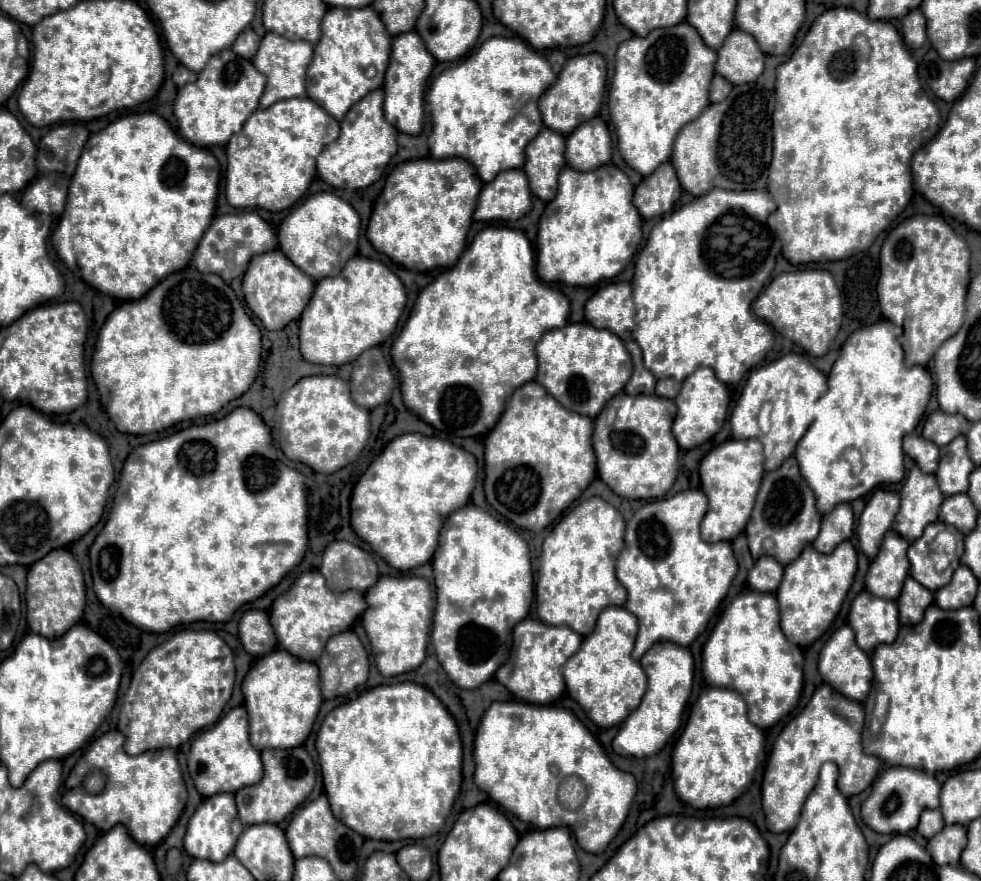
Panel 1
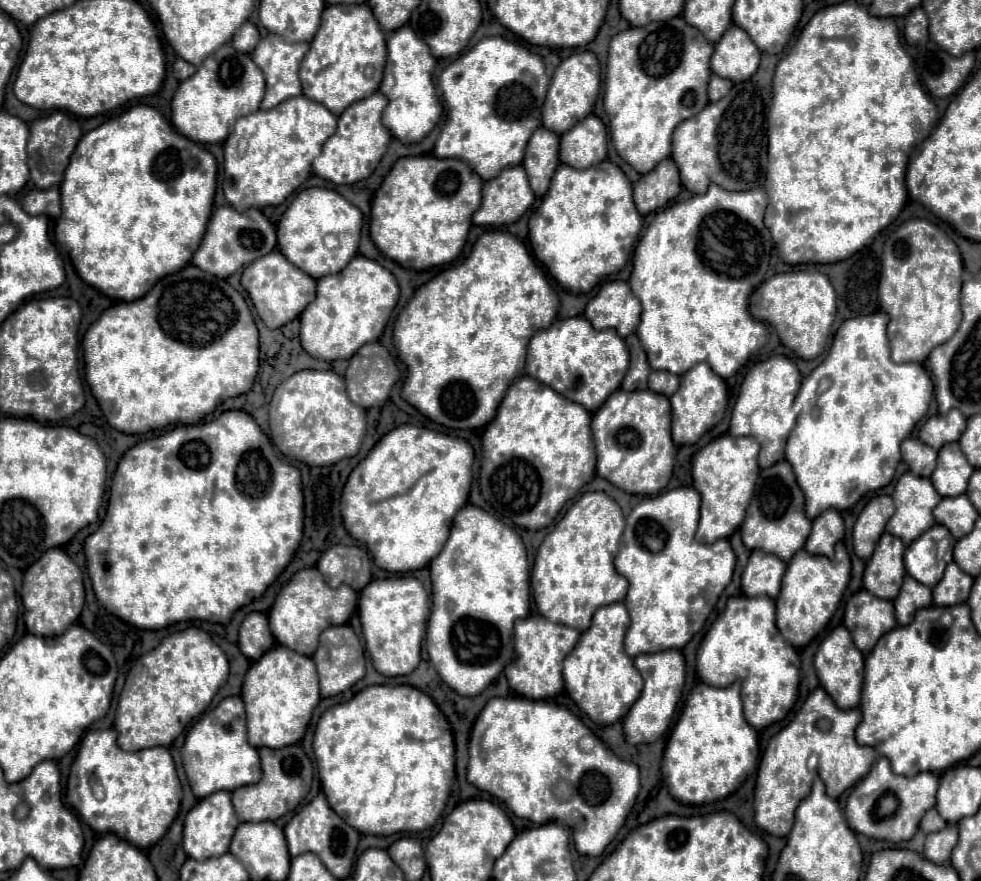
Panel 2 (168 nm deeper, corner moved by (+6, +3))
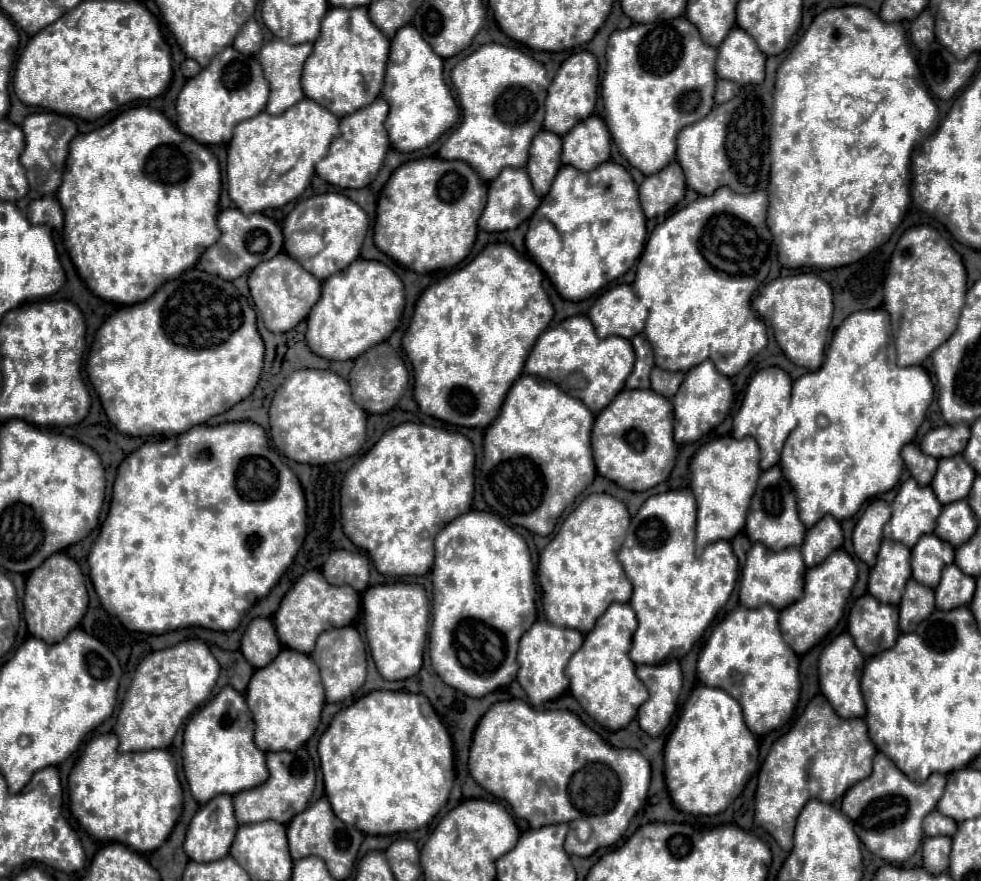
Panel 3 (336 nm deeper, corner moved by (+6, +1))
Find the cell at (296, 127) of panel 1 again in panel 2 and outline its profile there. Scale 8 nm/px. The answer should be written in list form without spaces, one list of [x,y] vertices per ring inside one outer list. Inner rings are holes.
[[[295,96],[271,110],[257,110],[249,116],[243,116],[235,122],[233,132],[225,140],[225,180],[223,192],[227,202],[243,212],[247,208],[265,208],[265,206],[279,206],[283,204],[309,176],[311,162],[321,154],[323,142],[335,134],[337,118],[321,104],[309,100],[307,96]]]

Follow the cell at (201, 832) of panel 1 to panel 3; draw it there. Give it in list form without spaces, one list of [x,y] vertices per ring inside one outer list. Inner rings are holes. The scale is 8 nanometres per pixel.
[[[227,794],[215,796],[193,816],[183,848],[195,862],[221,860],[229,854],[237,826],[233,798]]]

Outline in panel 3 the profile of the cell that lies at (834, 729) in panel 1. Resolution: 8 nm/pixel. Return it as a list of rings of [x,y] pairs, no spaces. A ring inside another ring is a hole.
[[[817,694],[811,700],[807,712],[796,720],[789,732],[773,744],[759,770],[755,822],[765,828],[785,852],[791,852],[793,828],[801,808],[811,798],[833,802],[835,798],[843,796],[847,788],[867,778],[871,774],[875,752],[877,750],[869,740],[865,720],[837,718],[825,696]]]

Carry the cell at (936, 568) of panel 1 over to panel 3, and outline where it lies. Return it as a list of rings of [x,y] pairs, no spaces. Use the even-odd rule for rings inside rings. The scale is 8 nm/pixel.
[[[935,534],[921,536],[911,554],[913,578],[929,588],[935,588],[939,584],[943,566],[953,563],[955,557],[954,548],[949,543],[939,540]]]

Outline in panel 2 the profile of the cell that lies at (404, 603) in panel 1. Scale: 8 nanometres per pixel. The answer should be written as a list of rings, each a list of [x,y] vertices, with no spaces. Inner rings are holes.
[[[413,576],[371,580],[359,592],[359,618],[365,646],[375,670],[383,676],[411,674],[421,660],[421,640],[429,618],[429,594]]]

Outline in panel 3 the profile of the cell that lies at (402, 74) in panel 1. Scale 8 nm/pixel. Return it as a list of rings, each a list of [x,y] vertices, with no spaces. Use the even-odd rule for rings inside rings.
[[[411,24],[399,28],[391,40],[391,56],[381,98],[389,104],[385,128],[389,142],[397,152],[407,154],[427,148],[459,120],[459,106],[443,78],[443,58],[431,50],[431,46]]]

